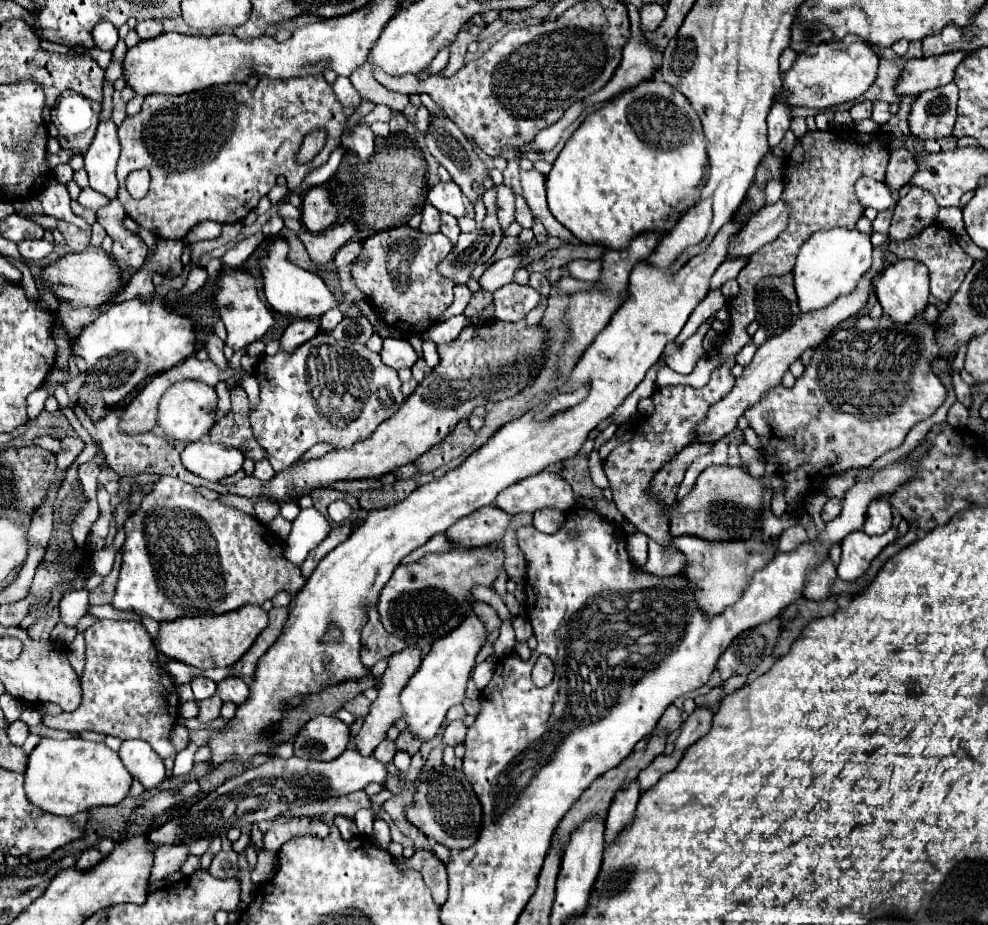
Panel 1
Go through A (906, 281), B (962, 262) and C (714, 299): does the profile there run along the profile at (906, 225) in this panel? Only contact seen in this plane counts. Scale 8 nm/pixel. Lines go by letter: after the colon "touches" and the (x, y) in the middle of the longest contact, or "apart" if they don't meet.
A: apart
B: touches (914, 235)
C: apart

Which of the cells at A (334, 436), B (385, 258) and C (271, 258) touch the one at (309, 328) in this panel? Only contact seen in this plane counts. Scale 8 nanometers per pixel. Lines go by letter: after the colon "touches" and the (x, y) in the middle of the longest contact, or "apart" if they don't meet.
A: touches (300, 345)
B: apart
C: touches (305, 318)

